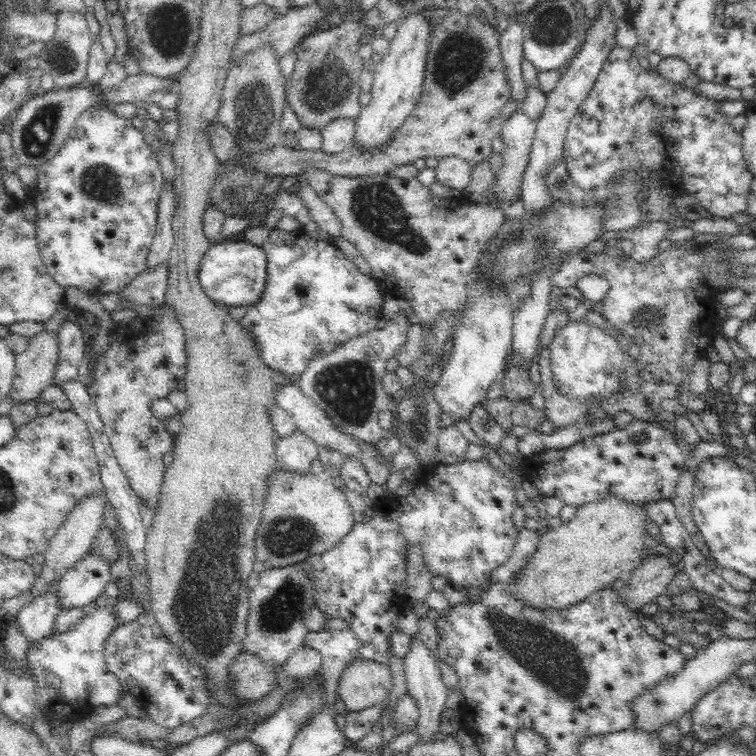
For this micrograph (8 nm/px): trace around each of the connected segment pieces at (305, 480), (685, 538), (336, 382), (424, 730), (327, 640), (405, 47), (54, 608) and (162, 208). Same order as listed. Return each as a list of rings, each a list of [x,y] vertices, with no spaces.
[[[276,469],[268,476],[268,494],[266,494],[261,521],[255,538],[256,560],[270,567],[285,567],[306,560],[313,554],[322,554],[337,545],[350,532],[354,520],[352,509],[340,488],[323,475],[300,473]]]
[[[670,500],[650,501],[646,502],[646,509],[648,509],[649,518],[659,528],[659,540],[661,540],[664,546],[671,548],[684,562],[684,571],[692,580],[692,588],[698,591],[704,591],[715,598],[726,600],[728,604],[734,606],[743,606],[745,602],[754,601],[752,592],[738,592],[734,587],[730,586],[726,580],[724,580],[720,574],[716,573],[710,567],[708,559],[702,555],[702,552],[698,549],[696,543],[694,543],[693,535],[691,535],[682,524],[682,521],[678,518],[675,508]]]
[[[396,316],[386,326],[348,340],[331,354],[316,358],[298,382],[301,392],[324,411],[332,425],[350,438],[376,443],[387,435],[380,427],[378,416],[391,404],[391,396],[383,388],[386,364],[396,350],[406,344],[410,322],[405,316]]]
[[[412,636],[403,662],[407,690],[416,697],[416,703],[418,703],[418,709],[420,709],[416,733],[422,737],[422,742],[433,741],[435,732],[439,731],[440,716],[442,716],[444,702],[446,696],[448,696],[447,689],[444,683],[442,683],[442,676],[440,675],[440,660],[436,658],[432,649],[422,639]]]
[[[329,628],[310,632],[304,638],[304,645],[310,645],[322,655],[322,668],[319,674],[324,678],[324,703],[334,705],[340,674],[356,660],[360,639],[350,629],[330,630]]]
[[[422,11],[409,15],[397,23],[397,33],[391,40],[387,53],[383,55],[381,62],[372,67],[371,97],[355,118],[354,142],[351,145],[364,155],[372,155],[391,142],[390,138],[410,116],[423,91],[426,45],[433,24],[425,22],[421,14]]]
[[[54,579],[47,584],[44,592],[38,593],[32,602],[19,610],[15,620],[29,644],[37,643],[54,632],[58,614],[62,611],[58,601],[58,580]]]
[[[165,184],[162,186],[162,194],[160,194],[157,206],[157,231],[147,254],[145,272],[152,272],[158,266],[164,266],[174,246],[172,219],[175,209],[173,201],[175,193],[173,188],[168,187]]]

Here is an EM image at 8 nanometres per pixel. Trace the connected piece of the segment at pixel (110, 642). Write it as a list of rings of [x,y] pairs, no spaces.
[[[151,614],[118,624],[105,640],[103,650],[108,670],[118,677],[126,693],[132,694],[158,726],[178,728],[204,716],[211,704],[205,690],[204,670],[190,664],[164,637]]]

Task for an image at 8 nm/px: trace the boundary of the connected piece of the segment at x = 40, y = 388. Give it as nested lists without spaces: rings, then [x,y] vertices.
[[[48,331],[29,340],[29,348],[15,356],[15,371],[8,398],[12,406],[40,401],[42,392],[53,386],[59,360],[58,339]]]

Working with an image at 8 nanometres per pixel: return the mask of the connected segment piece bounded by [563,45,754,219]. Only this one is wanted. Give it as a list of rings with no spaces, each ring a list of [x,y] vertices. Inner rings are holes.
[[[614,46],[612,52],[604,61],[600,74],[589,93],[585,96],[585,99],[576,107],[570,122],[568,123],[565,142],[563,145],[563,162],[565,163],[566,172],[571,178],[571,181],[584,191],[593,191],[600,186],[608,186],[610,182],[620,182],[628,172],[635,172],[637,180],[639,180],[639,196],[641,196],[637,202],[639,206],[646,204],[648,196],[650,196],[650,188],[652,188],[652,176],[655,176],[662,183],[663,186],[674,185],[677,193],[687,192],[694,197],[696,202],[701,203],[701,207],[714,218],[731,219],[732,216],[742,216],[747,214],[748,210],[748,196],[752,194],[752,180],[754,180],[753,174],[746,166],[743,153],[743,136],[740,131],[736,131],[732,127],[732,121],[724,112],[720,111],[721,101],[716,99],[704,97],[696,93],[696,89],[688,88],[682,84],[672,81],[672,79],[666,78],[657,67],[650,67],[650,69],[644,69],[638,63],[639,58],[634,53],[634,49],[625,49],[621,46]],[[680,170],[679,180],[677,180],[674,172]]]

